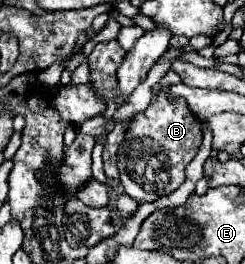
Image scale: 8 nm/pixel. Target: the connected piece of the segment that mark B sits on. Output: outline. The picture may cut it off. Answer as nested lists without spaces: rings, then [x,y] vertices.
[[[167,88],[161,90],[157,98],[149,104],[149,108],[133,118],[123,144],[117,152],[119,166],[119,182],[125,188],[125,194],[135,202],[155,202],[161,196],[169,196],[177,190],[185,180],[185,168],[199,152],[203,142],[201,120],[191,114],[185,100],[169,102]]]

